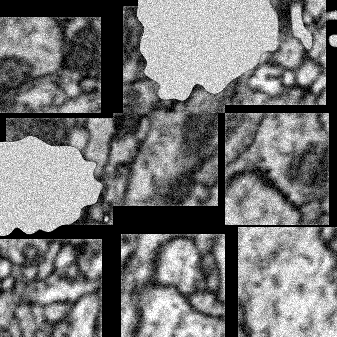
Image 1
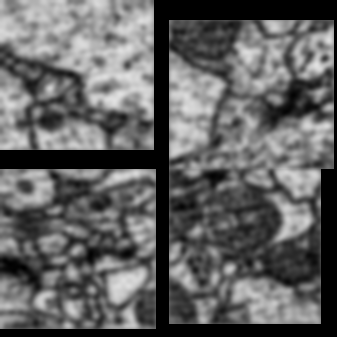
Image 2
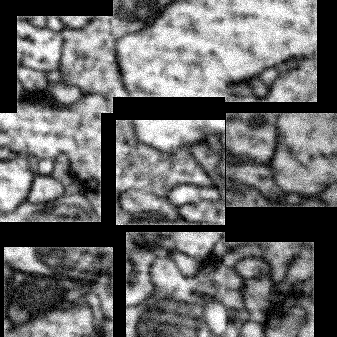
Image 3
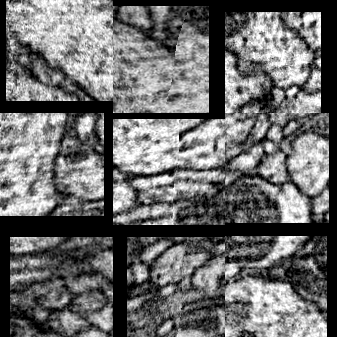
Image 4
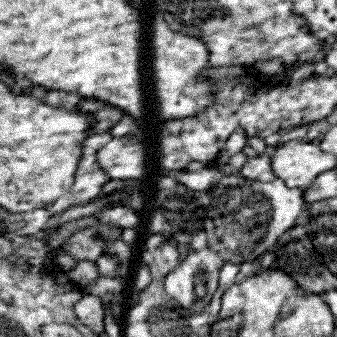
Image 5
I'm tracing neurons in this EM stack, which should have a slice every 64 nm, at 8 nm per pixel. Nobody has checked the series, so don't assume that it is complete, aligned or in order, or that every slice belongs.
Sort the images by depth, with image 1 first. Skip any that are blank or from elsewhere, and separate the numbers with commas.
1, 3, 2, 5, 4

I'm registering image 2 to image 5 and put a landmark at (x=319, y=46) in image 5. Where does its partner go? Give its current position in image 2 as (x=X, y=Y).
(x=311, y=87)

